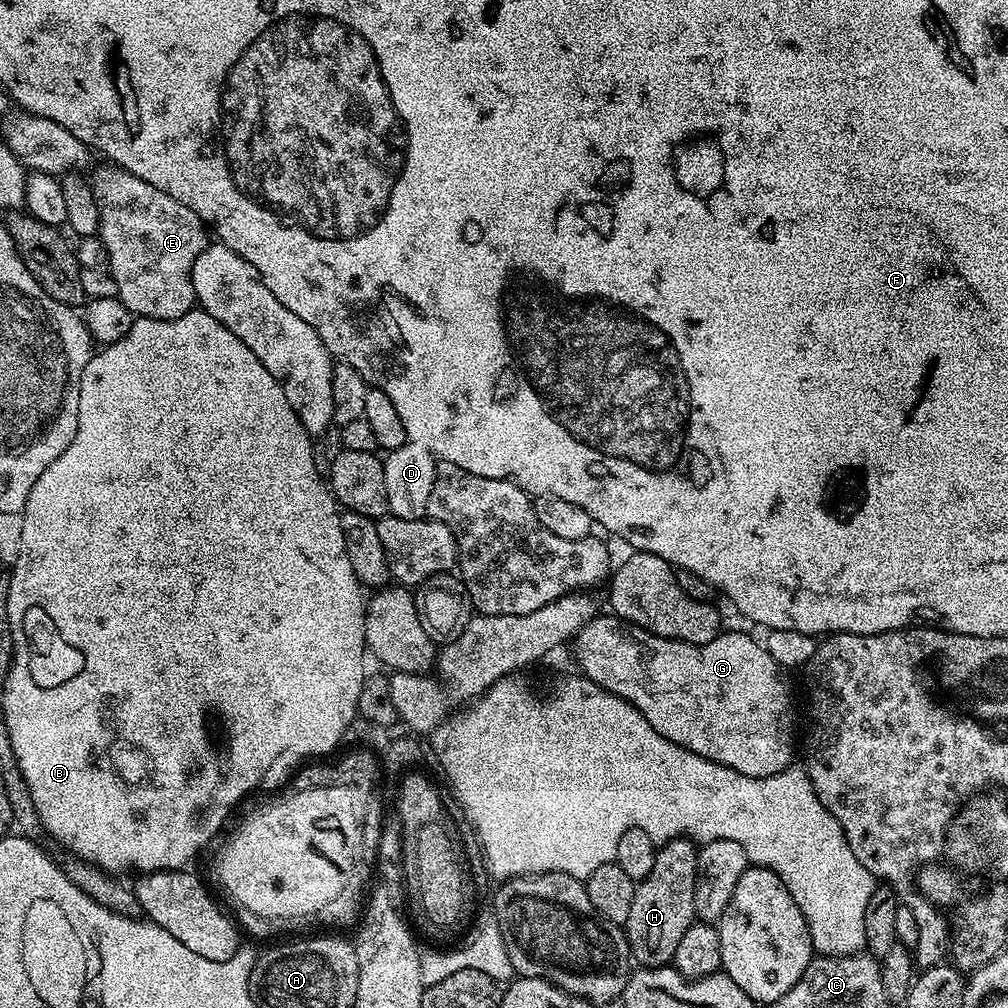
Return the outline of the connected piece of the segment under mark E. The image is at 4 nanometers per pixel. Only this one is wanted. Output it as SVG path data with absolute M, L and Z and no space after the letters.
M117 166L104 167L108 168L98 169L96 177L91 177L90 183L92 193L95 194L96 201L98 202L98 214L100 215L98 240L104 243L104 252L108 255L108 268L112 271L113 282L116 283L116 289L114 289L115 295L128 307L133 317L146 320L173 320L174 318L182 318L182 314L193 311L197 307L196 291L194 290L194 282L192 281L192 267L198 258L198 254L202 254L210 243L209 229L200 216L194 214L194 210L190 210L190 206L182 206L182 202L178 202L174 198L170 198L170 194L158 190L158 186L150 186L150 182L142 182L142 178L130 174L125 168Z

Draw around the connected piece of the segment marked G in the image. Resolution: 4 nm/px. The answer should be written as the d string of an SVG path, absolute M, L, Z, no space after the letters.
M597 615L574 638L583 679L593 680L600 688L629 700L662 738L670 738L670 742L702 758L738 770L738 774L766 778L793 763L792 692L780 665L770 658L767 647L761 641L759 644L755 635L721 631L709 644L687 644L655 636L627 620L607 615Z

